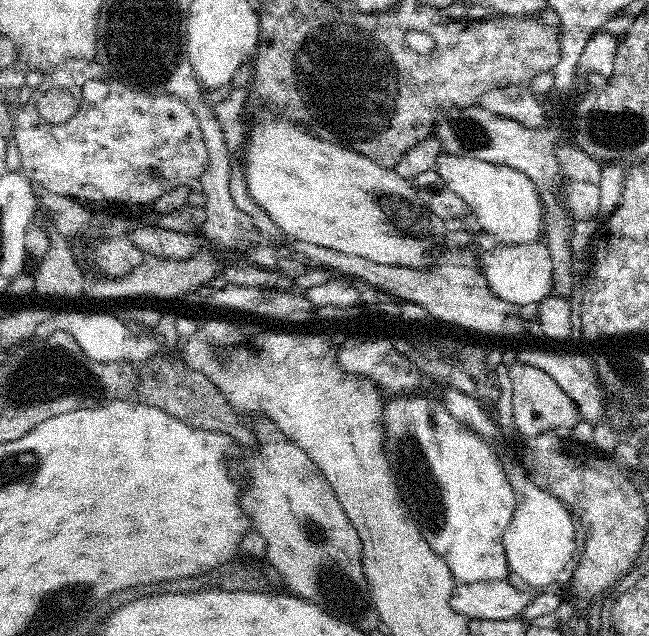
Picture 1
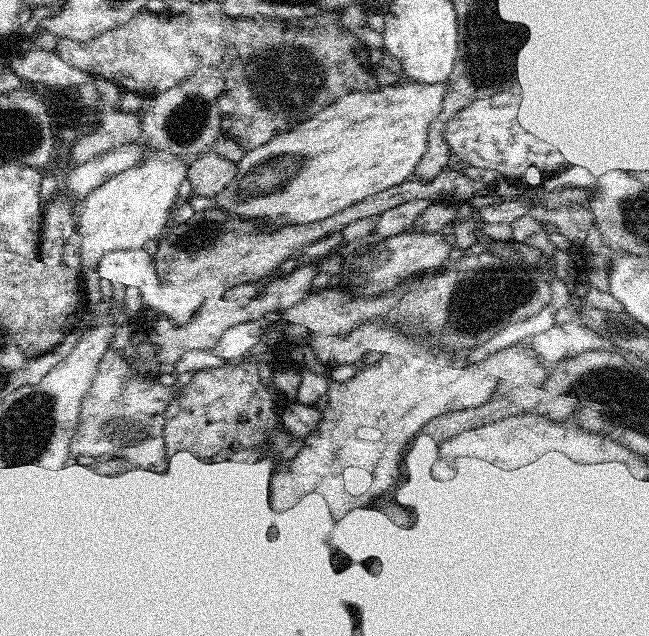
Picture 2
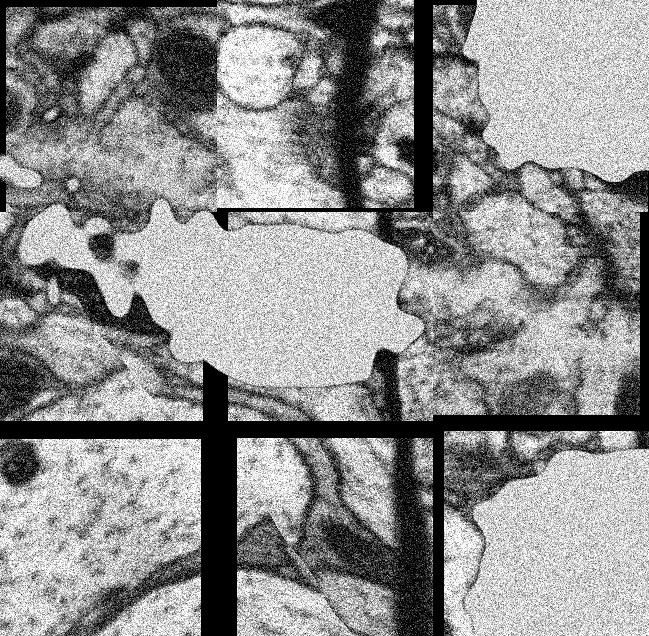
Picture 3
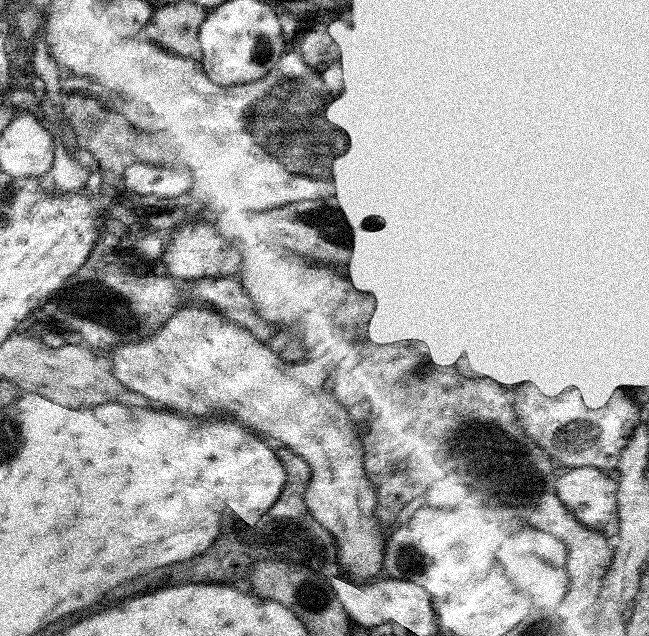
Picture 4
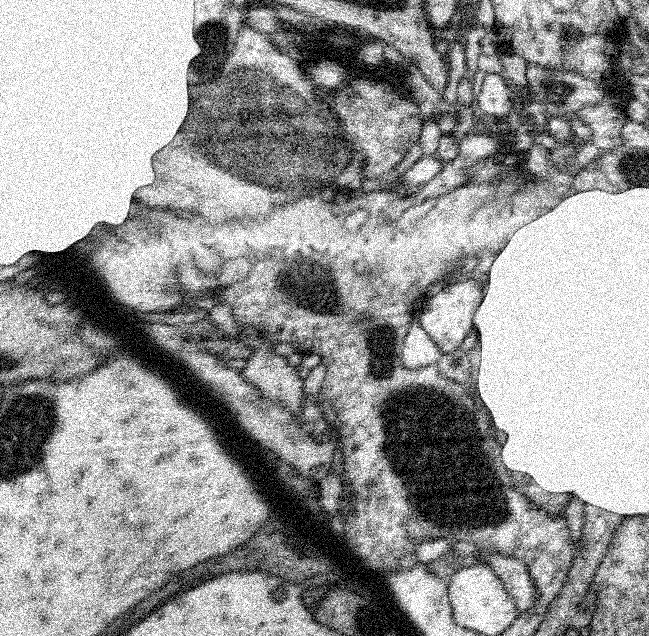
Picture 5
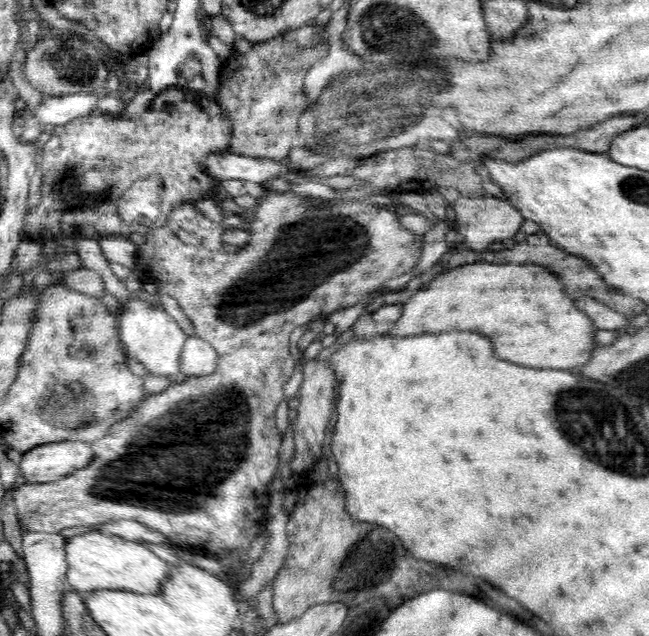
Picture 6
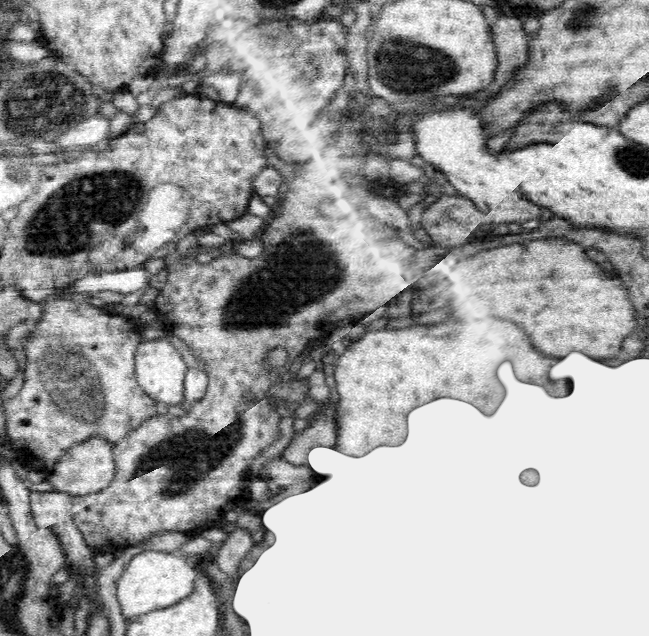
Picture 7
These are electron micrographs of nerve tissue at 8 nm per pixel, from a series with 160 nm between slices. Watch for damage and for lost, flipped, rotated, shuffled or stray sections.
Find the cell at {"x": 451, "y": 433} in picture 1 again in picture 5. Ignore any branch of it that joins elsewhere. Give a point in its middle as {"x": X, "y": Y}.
{"x": 410, "y": 603}

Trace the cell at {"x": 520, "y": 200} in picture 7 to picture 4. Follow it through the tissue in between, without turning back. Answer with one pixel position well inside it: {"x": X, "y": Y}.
{"x": 190, "y": 250}

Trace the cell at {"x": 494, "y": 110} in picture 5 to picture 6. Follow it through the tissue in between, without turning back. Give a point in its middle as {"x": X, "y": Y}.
{"x": 185, "y": 37}

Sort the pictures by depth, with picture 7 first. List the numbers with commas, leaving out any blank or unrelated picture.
7, 6, 5, 4, 3, 2, 1

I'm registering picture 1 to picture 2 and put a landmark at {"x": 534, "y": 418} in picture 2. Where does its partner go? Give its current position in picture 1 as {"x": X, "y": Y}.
{"x": 147, "y": 392}

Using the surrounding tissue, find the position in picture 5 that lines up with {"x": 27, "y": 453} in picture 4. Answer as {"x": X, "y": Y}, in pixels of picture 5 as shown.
{"x": 51, "y": 462}

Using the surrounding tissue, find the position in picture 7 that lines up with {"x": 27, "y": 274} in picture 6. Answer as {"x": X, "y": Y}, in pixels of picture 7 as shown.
{"x": 42, "y": 300}

